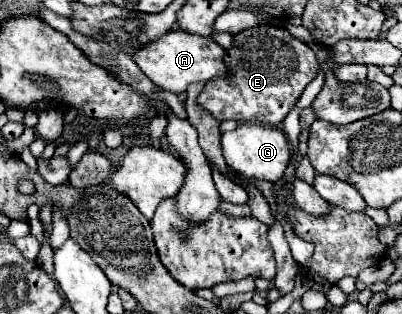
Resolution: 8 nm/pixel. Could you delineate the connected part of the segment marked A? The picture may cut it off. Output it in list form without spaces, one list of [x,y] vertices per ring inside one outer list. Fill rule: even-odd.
[[[168,31],[162,37],[158,37],[156,41],[150,41],[142,49],[134,51],[132,59],[158,87],[178,95],[178,93],[186,91],[186,87],[190,83],[196,83],[196,81],[206,83],[212,77],[226,75],[228,69],[222,61],[224,51],[226,49],[216,45],[212,41],[212,37],[194,37],[190,33],[184,33],[184,31]]]

